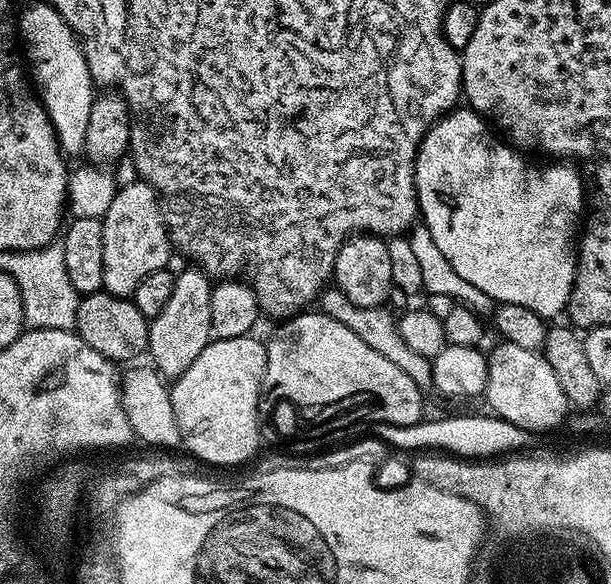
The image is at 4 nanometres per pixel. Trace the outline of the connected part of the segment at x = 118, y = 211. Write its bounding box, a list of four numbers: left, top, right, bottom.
[102,182,170,298]

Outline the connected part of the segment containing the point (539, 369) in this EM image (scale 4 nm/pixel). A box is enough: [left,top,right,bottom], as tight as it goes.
[486,342,570,434]

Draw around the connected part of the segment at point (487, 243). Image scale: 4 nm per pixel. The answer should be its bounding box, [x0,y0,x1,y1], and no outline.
[416,106,586,318]

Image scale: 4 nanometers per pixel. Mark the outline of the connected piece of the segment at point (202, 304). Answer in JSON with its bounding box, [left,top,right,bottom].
[147,270,213,378]

